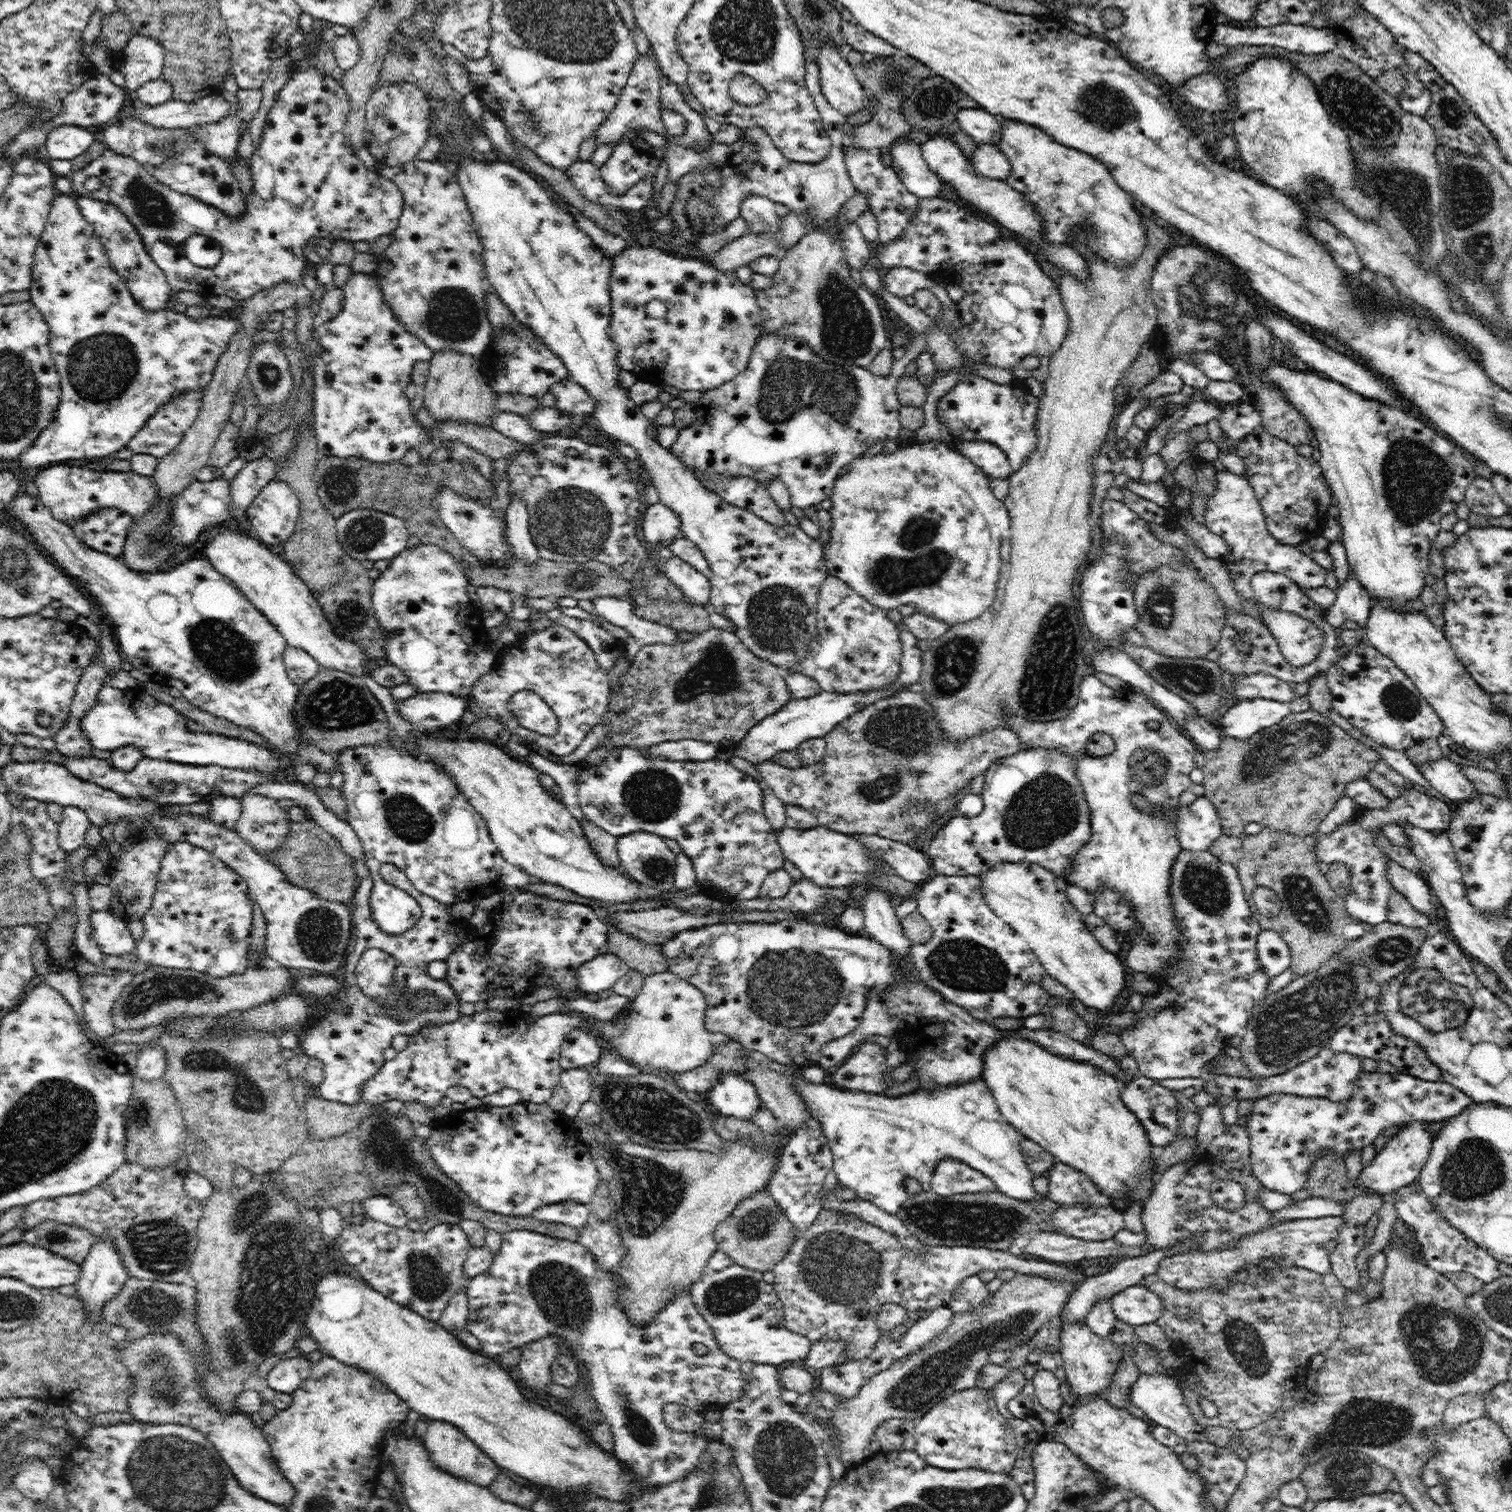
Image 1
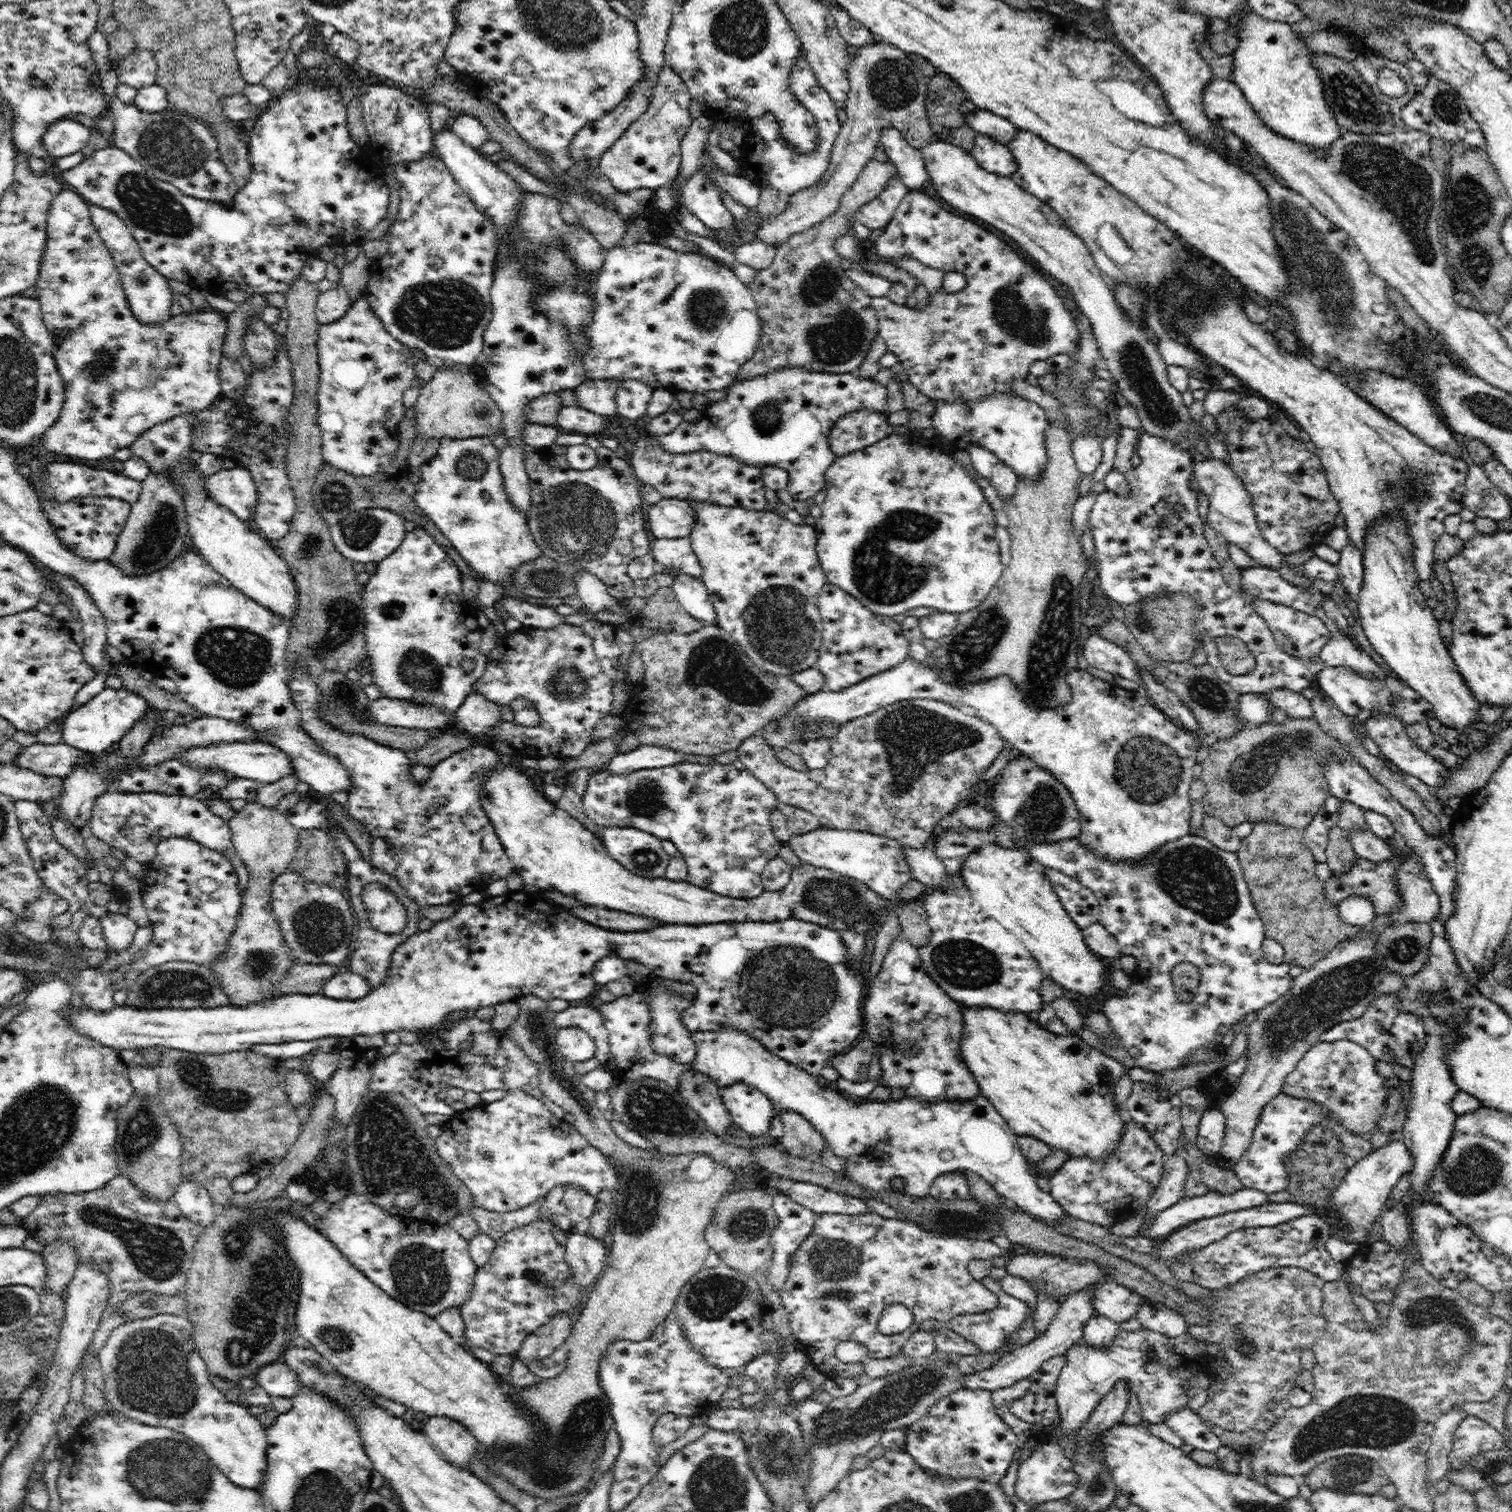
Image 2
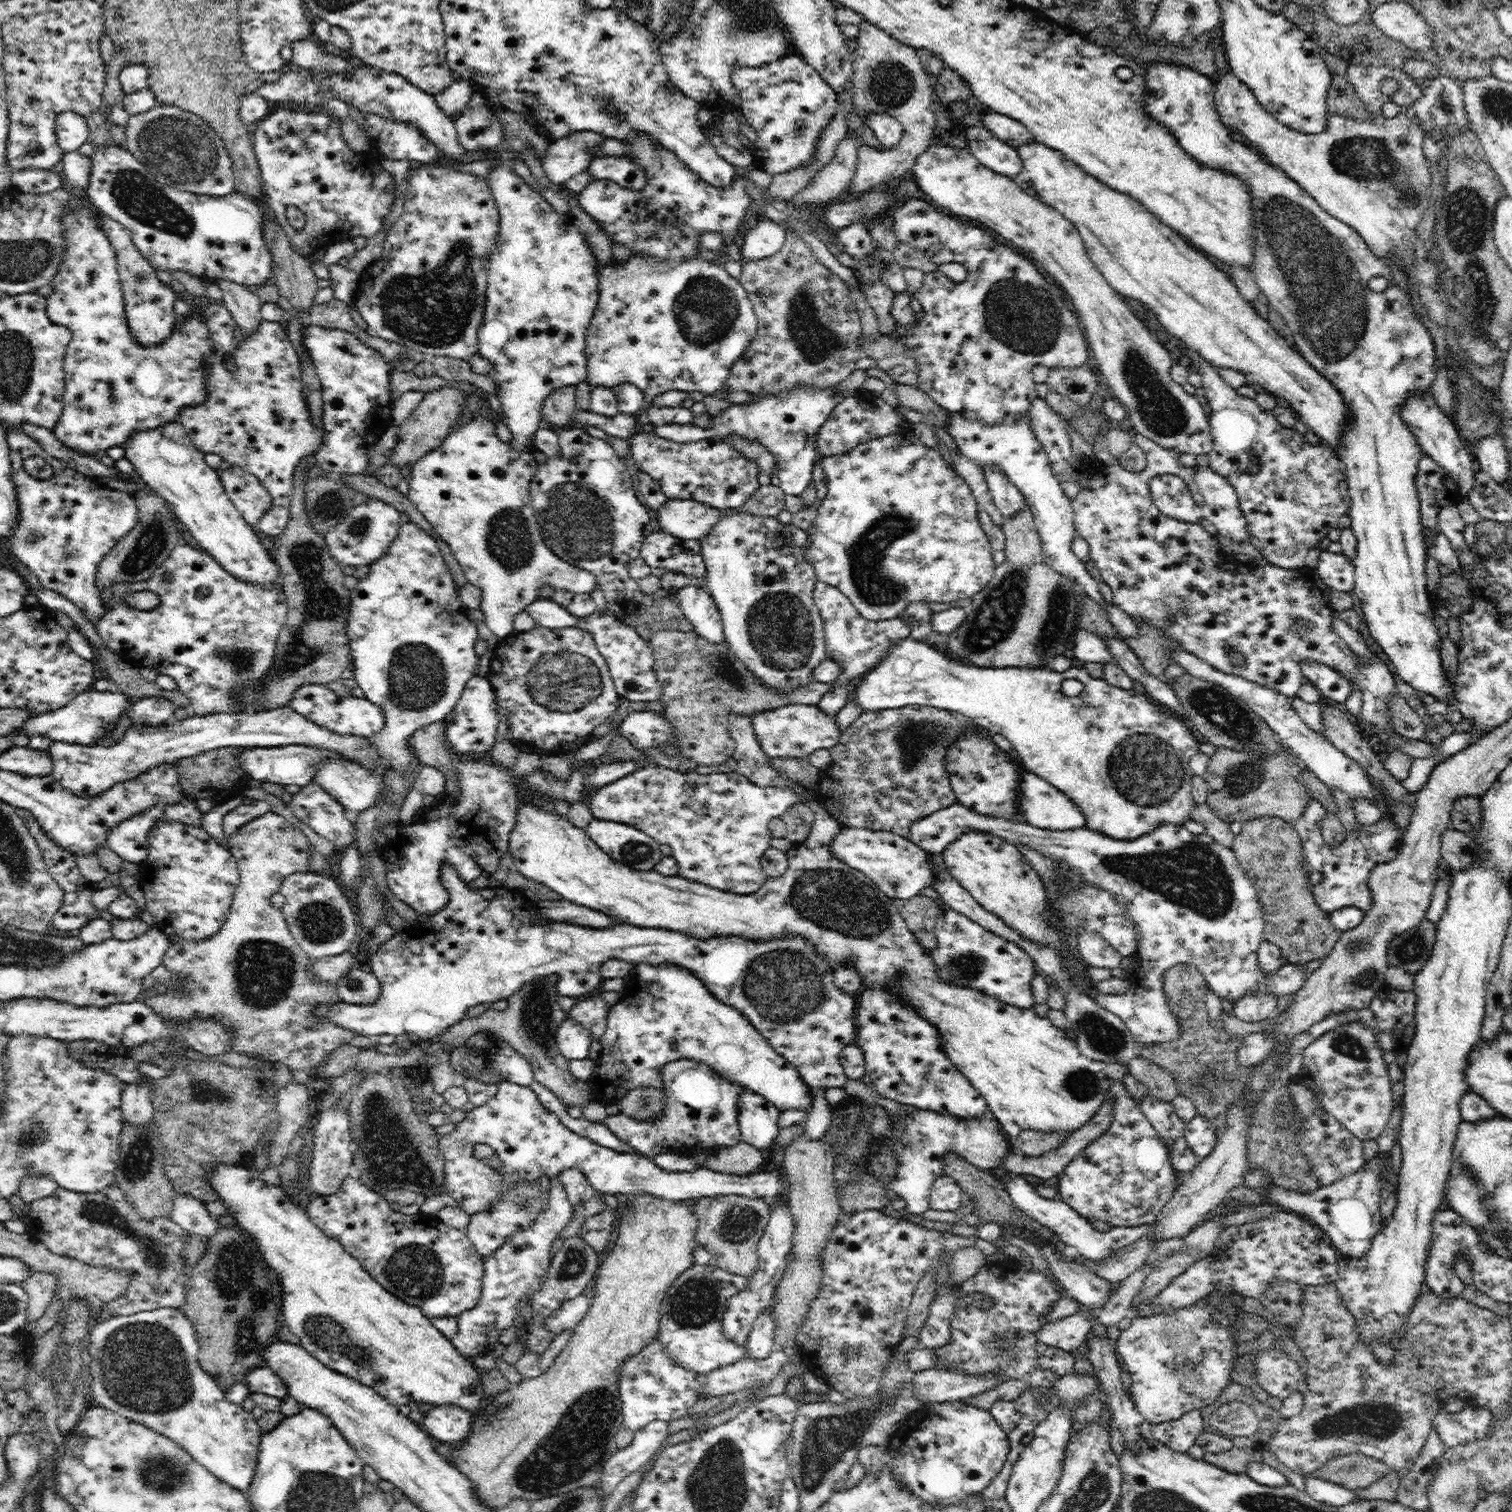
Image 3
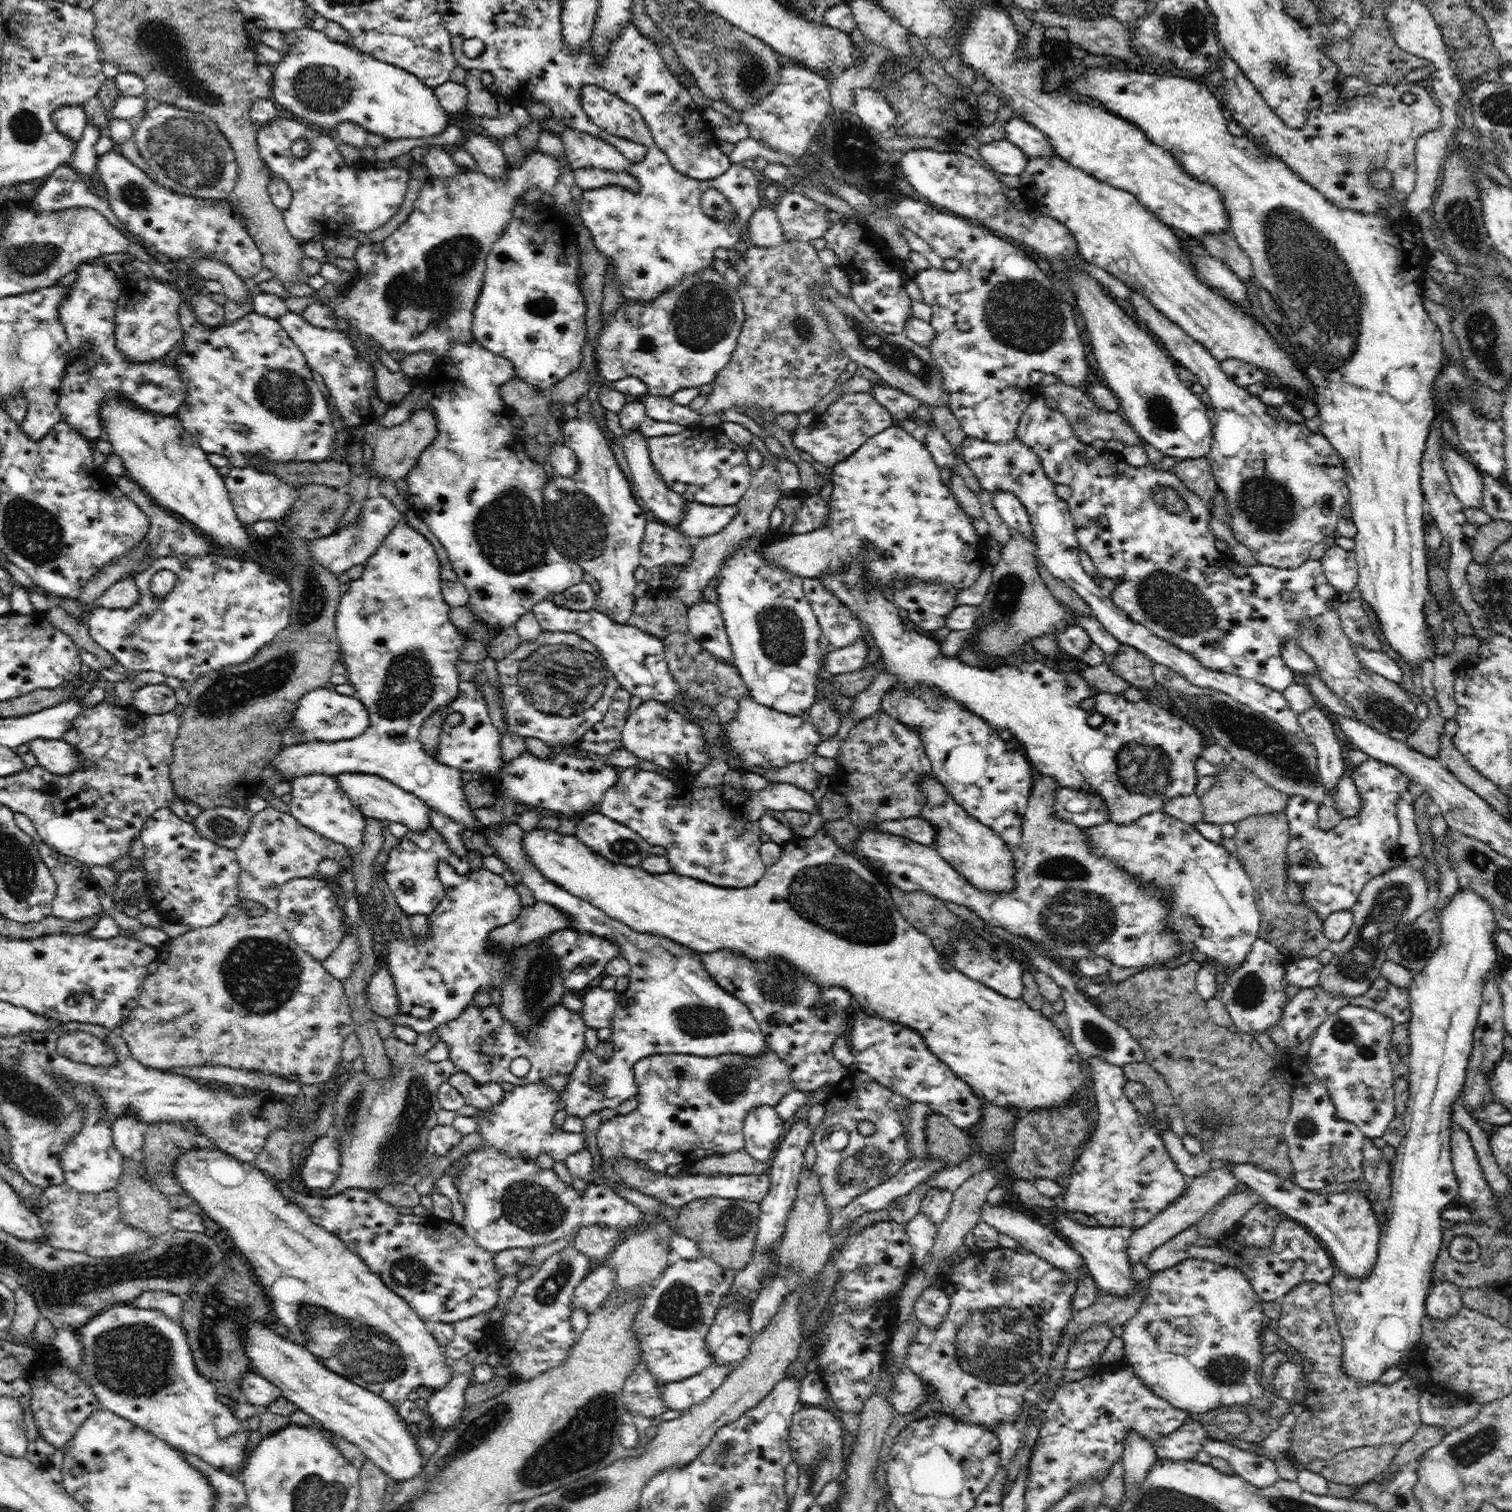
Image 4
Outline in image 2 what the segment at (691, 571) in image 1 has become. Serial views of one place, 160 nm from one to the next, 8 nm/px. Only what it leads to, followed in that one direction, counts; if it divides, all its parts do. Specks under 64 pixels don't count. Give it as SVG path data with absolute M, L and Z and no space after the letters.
M679 572L674 577L671 589L675 592L682 609L688 614L704 624L716 622L717 614L701 576L694 577Z

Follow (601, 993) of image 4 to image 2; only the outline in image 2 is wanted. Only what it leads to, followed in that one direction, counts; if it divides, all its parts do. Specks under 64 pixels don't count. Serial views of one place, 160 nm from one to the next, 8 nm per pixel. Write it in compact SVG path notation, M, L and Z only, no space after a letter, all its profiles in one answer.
M594 1001L588 1005L573 1006L567 1010L554 1013L552 1024L556 1028L580 1027L594 1040L595 1059L604 1070L612 1070L612 1053L610 1053L608 1033L603 1017Z

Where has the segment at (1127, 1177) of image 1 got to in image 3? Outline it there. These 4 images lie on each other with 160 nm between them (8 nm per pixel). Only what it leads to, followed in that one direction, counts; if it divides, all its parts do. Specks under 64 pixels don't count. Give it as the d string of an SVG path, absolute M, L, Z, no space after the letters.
M813 801L808 806L814 812L815 822L810 828L808 838L800 843L794 841L791 849L786 852L789 864L786 873L780 879L768 878L764 886L752 894L720 892L716 888L696 884L680 876L662 876L654 869L646 872L623 866L598 847L583 828L574 826L570 820L554 811L544 812L530 802L518 806L518 816L510 833L508 851L513 856L517 871L523 877L551 888L577 905L606 913L614 919L612 924L626 922L637 927L668 928L676 932L686 932L696 938L744 936L756 940L772 940L800 934L808 942L812 942L816 952L826 958L834 968L852 962L862 977L862 986L868 988L888 985L900 1001L914 1007L923 1018L938 1027L946 1056L983 1096L992 1114L1006 1131L1012 1150L1018 1150L1014 1144L1022 1130L1071 1133L1082 1128L1106 1101L1110 1084L1129 1078L1128 1065L1084 1056L1076 1047L1076 1041L1068 1038L1064 1030L1052 1025L1048 1018L1038 1016L1034 1007L1021 1009L973 988L952 986L944 982L938 976L929 951L916 940L893 899L879 890L878 885L872 883L864 873L850 869L848 864L831 855L831 842L843 826L832 819L830 812L820 802Z

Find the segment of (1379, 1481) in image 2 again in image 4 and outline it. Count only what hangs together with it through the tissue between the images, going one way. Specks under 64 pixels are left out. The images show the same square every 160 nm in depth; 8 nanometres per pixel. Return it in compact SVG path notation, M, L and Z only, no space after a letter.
M1400 1444L1362 1446L1336 1455L1320 1470L1329 1482L1354 1486L1380 1476L1391 1463Z

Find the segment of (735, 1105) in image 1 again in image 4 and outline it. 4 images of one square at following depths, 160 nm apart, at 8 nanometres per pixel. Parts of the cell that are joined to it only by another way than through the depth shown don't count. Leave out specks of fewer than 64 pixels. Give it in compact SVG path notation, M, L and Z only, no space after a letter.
M762 1105L745 1116L743 1139L745 1151L754 1159L769 1164L768 1158L782 1139L787 1123L770 1105Z

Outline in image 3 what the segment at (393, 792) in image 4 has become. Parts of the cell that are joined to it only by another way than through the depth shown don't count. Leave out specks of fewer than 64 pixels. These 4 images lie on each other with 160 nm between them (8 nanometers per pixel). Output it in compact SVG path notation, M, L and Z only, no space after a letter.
M324 760L314 776L332 798L336 799L351 815L359 815L382 800L384 776L374 774L347 760Z

